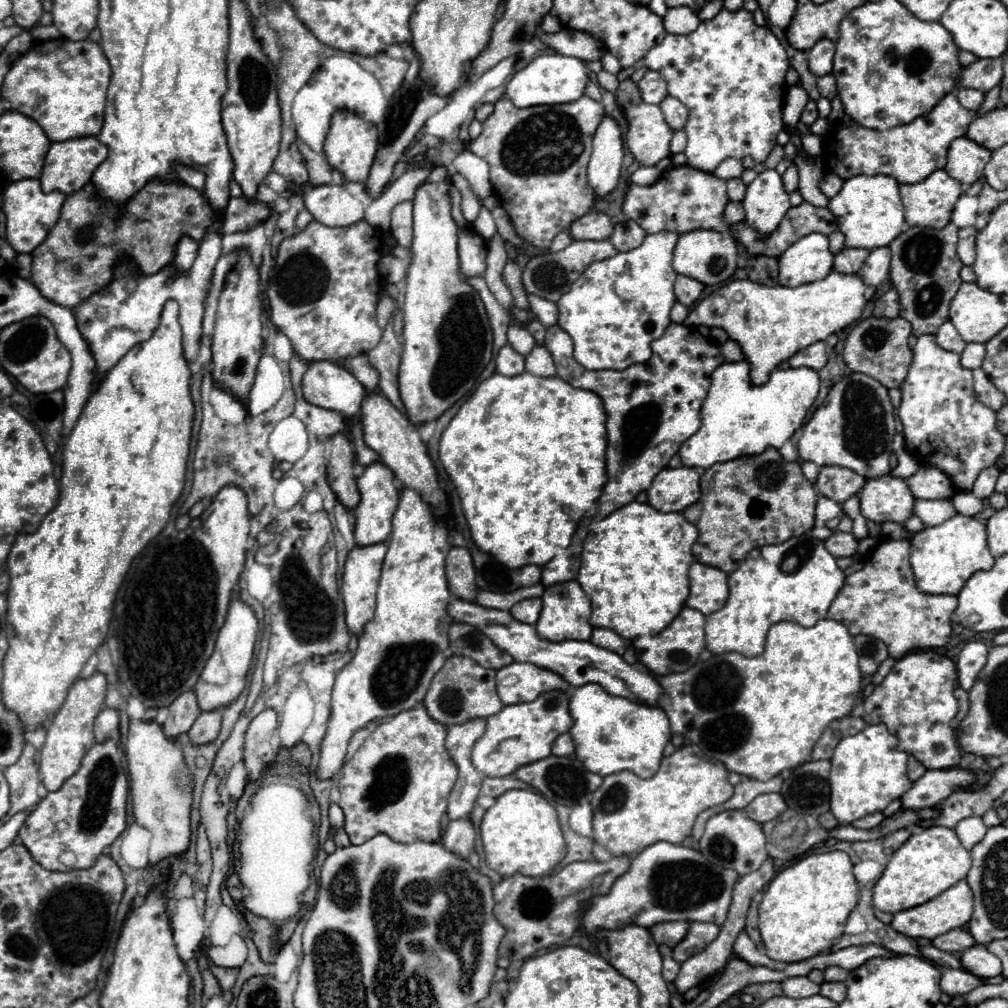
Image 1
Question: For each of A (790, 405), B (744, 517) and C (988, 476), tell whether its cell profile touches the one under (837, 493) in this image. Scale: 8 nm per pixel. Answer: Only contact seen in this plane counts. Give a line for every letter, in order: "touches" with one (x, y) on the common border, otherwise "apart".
A: apart
B: touches (815, 488)
C: apart

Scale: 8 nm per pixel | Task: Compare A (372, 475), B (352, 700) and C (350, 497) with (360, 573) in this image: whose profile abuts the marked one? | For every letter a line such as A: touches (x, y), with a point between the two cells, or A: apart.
A: touches (370, 545)
B: touches (376, 590)
C: apart

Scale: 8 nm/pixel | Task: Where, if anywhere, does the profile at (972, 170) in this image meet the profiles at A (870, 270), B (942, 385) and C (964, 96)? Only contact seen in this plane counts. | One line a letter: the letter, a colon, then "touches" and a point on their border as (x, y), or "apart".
A: apart
B: apart
C: apart

